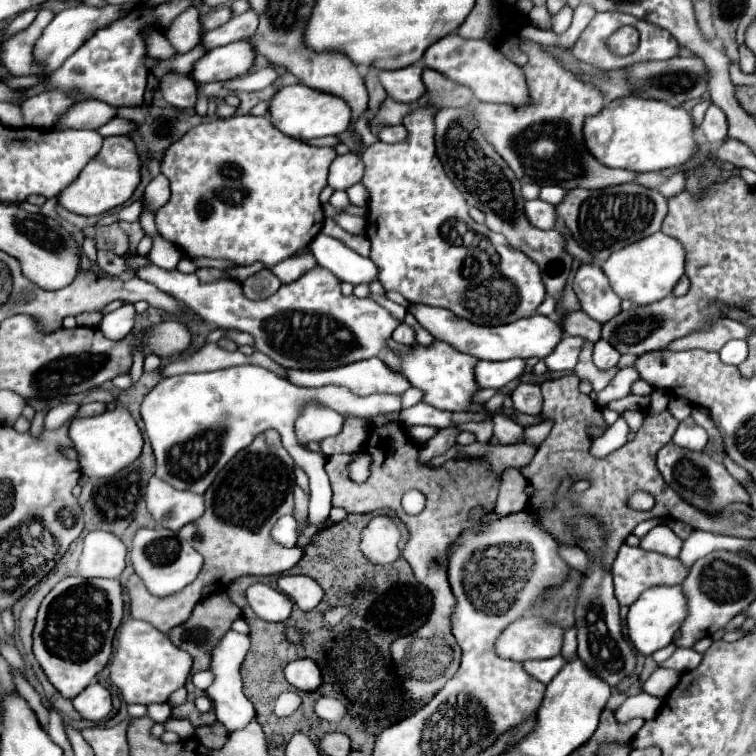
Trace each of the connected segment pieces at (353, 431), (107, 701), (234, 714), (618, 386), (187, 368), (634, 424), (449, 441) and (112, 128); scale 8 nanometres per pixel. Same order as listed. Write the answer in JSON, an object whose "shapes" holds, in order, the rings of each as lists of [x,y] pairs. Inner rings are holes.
{"shapes":[[[[346,418],[340,434],[322,440],[320,448],[327,457],[337,453],[352,454],[362,450],[366,438],[368,438],[366,420],[364,418]]],[[[90,684],[72,702],[82,718],[94,720],[94,722],[106,718],[112,710],[112,696],[108,688],[104,688],[102,684]]],[[[230,630],[220,642],[218,646],[212,650],[212,666],[210,670],[214,672],[216,680],[205,692],[214,701],[215,714],[218,720],[226,726],[228,732],[232,730],[240,730],[240,726],[246,726],[246,722],[254,716],[254,706],[252,702],[244,696],[243,681],[241,676],[241,666],[251,647],[249,636],[238,634],[234,630]]],[[[624,368],[624,370],[620,370],[620,372],[610,380],[610,384],[608,384],[602,392],[597,393],[597,404],[599,406],[606,406],[606,404],[612,402],[612,400],[618,400],[618,398],[628,396],[632,382],[636,382],[638,378],[640,378],[640,376],[638,376],[638,372],[636,372],[634,368]]],[[[216,342],[204,344],[196,354],[184,358],[184,360],[176,360],[176,362],[162,366],[160,376],[166,378],[166,376],[182,374],[182,372],[208,372],[208,370],[216,370],[216,368],[224,368],[224,366],[238,366],[238,364],[258,364],[258,366],[268,368],[277,376],[287,379],[285,369],[266,354],[256,352],[252,356],[246,356],[242,352],[228,352],[220,346],[216,346]]],[[[629,411],[621,413],[621,416],[626,420],[630,431],[637,432],[643,422],[644,414],[641,411]]],[[[448,426],[448,428],[442,428],[432,440],[428,440],[422,448],[420,448],[420,462],[424,464],[430,464],[430,458],[446,452],[454,442],[456,442],[456,436],[460,434],[460,430],[456,426]]],[[[112,118],[108,124],[104,124],[100,130],[102,136],[116,136],[116,134],[130,134],[138,128],[136,122],[130,122],[130,120],[124,120],[124,118]]]]}

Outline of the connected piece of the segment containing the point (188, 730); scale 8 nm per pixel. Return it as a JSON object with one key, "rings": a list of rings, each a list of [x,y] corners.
{"rings":[[[168,719],[165,723],[166,731],[173,731],[179,734],[181,739],[190,738],[194,735],[195,730],[191,723],[186,719]]]}

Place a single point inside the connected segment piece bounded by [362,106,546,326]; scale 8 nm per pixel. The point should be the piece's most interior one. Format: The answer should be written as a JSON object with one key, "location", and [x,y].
{"location":[411,197]}

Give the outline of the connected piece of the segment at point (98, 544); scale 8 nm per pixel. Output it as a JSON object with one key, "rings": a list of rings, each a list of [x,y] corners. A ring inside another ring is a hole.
{"rings":[[[94,530],[84,538],[78,576],[84,578],[118,578],[126,568],[126,544],[102,530]]]}

